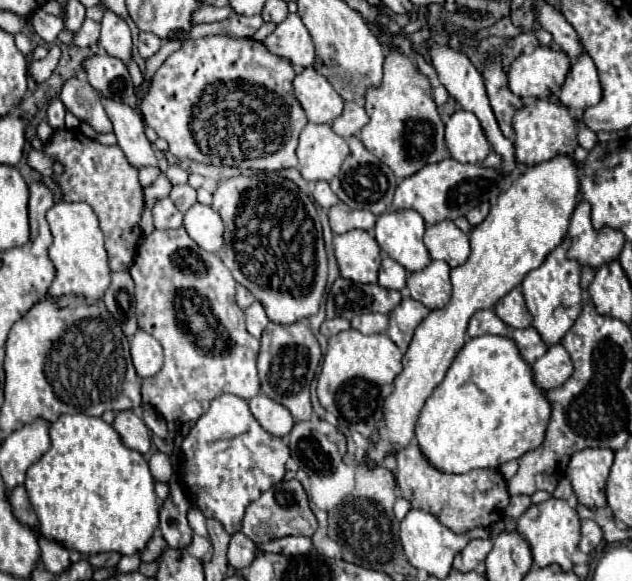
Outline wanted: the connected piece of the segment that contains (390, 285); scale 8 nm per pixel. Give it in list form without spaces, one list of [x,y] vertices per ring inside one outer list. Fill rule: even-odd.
[[[385,257],[381,261],[379,285],[383,285],[385,289],[403,289],[405,279],[407,279],[407,271],[397,261],[393,261],[391,257]]]

